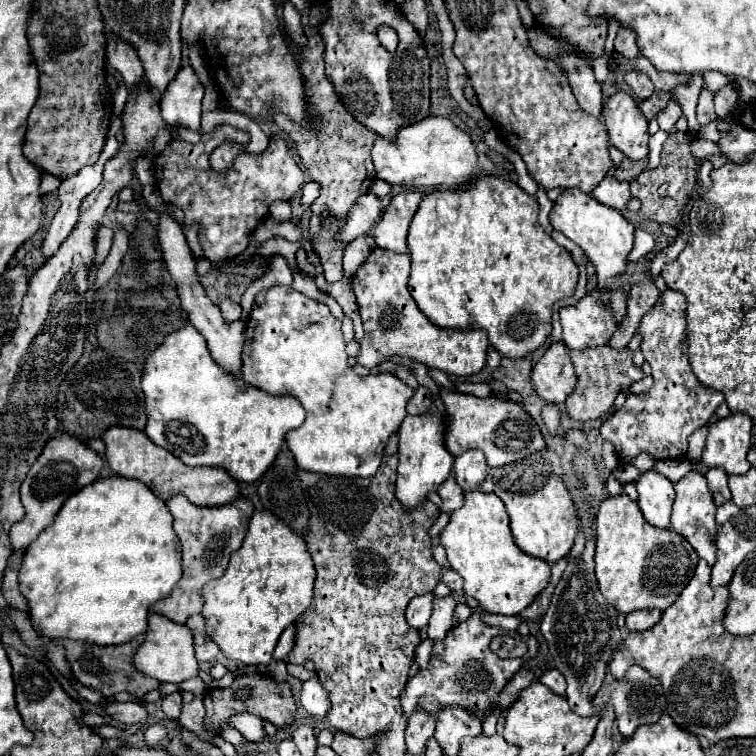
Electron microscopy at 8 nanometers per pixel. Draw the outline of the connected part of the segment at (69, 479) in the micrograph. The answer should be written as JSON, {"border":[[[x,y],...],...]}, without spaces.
{"border":[[[69,434],[51,438],[45,444],[37,462],[33,464],[33,470],[29,470],[25,482],[21,484],[21,504],[25,508],[25,516],[23,516],[23,520],[15,522],[9,532],[13,548],[25,550],[25,546],[29,546],[29,542],[33,542],[33,538],[37,538],[37,534],[55,520],[59,508],[63,506],[63,502],[69,496],[73,496],[83,486],[87,486],[99,478],[101,468],[103,468],[101,456],[97,452],[93,452],[83,440],[73,438]]]}

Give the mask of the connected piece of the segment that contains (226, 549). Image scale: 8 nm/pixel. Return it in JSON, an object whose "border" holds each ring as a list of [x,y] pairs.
{"border":[[[177,494],[167,502],[167,506],[173,514],[173,530],[179,536],[183,548],[183,578],[173,588],[169,598],[153,604],[153,612],[169,616],[177,624],[185,624],[189,616],[199,614],[203,608],[203,586],[219,578],[229,564],[229,556],[241,548],[247,532],[247,522],[253,514],[253,504],[247,498],[239,498],[233,504],[201,508],[191,504],[185,496]]]}

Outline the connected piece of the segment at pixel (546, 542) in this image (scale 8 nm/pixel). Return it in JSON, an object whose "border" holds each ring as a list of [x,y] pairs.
{"border":[[[543,448],[523,460],[493,468],[491,478],[495,482],[495,494],[503,500],[509,512],[515,544],[523,552],[551,564],[561,560],[571,550],[575,536],[583,530],[583,524],[571,490],[563,482],[559,454],[551,448]]]}

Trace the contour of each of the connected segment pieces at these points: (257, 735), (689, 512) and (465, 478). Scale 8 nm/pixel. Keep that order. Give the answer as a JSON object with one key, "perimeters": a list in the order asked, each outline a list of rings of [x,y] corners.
{"perimeters":[[[[237,714],[231,718],[231,726],[237,728],[247,740],[251,742],[263,742],[265,740],[265,728],[263,720],[257,718],[255,714]]],[[[689,472],[685,474],[677,484],[675,484],[675,502],[673,502],[673,510],[671,510],[671,528],[675,532],[679,532],[681,536],[685,536],[685,540],[691,542],[691,546],[697,550],[697,554],[707,560],[709,566],[713,566],[715,562],[715,534],[717,534],[717,526],[715,526],[715,502],[711,496],[711,490],[707,486],[707,480],[701,472]]],[[[467,450],[465,454],[455,458],[453,472],[463,490],[477,490],[489,476],[485,454],[481,450]]]]}

